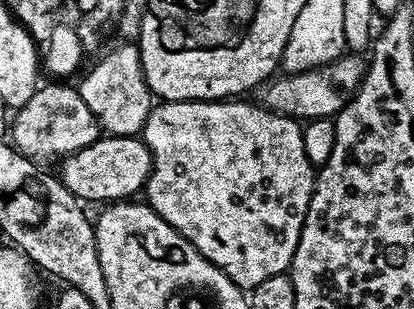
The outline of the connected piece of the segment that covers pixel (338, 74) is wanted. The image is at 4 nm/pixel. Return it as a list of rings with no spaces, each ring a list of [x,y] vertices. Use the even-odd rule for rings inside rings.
[[[350,53],[322,67],[294,74],[286,73],[282,75],[283,79],[275,78],[267,82],[264,87],[265,106],[280,115],[289,115],[291,119],[299,121],[329,119],[337,115],[347,101],[358,92],[358,86],[362,83],[364,63],[358,59],[360,58],[357,54]]]

